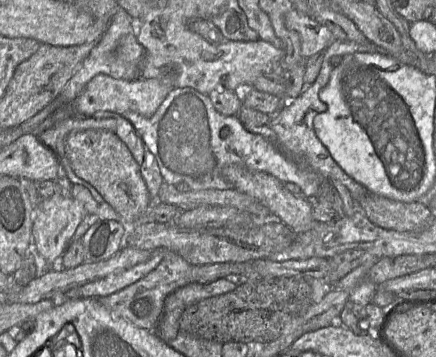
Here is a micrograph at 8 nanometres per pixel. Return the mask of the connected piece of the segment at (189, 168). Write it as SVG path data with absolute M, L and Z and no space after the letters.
M334 40L325 50L317 79L275 115L271 127L279 143L273 145L264 137L249 132L236 115L226 116L212 105L208 95L192 87L174 87L167 94L155 113L146 117L137 112L123 115L142 137L146 147L155 156L164 181L176 185L178 190L235 189L222 175L224 167L239 165L254 171L268 173L281 182L297 184L306 199L316 197L324 180L343 184L355 201L360 202L369 192L350 177L332 158L317 137L313 119L326 110L320 99L321 89L328 83L333 69L348 55L359 51L376 52L389 56L389 52L373 43L362 46L342 40Z

